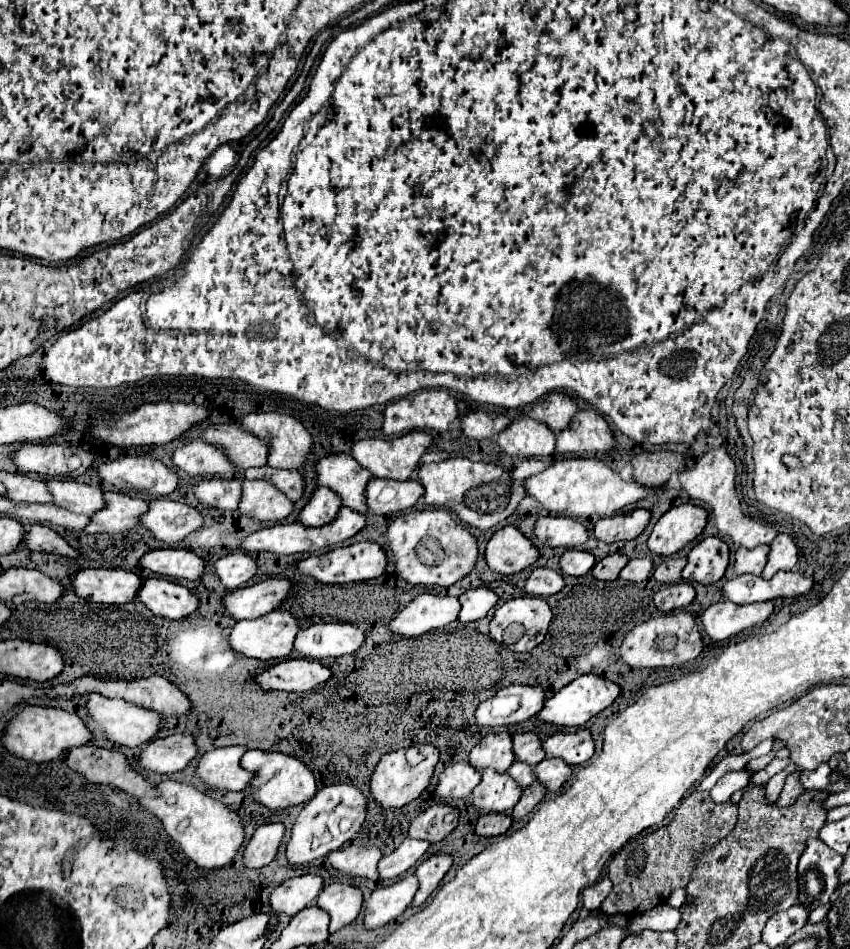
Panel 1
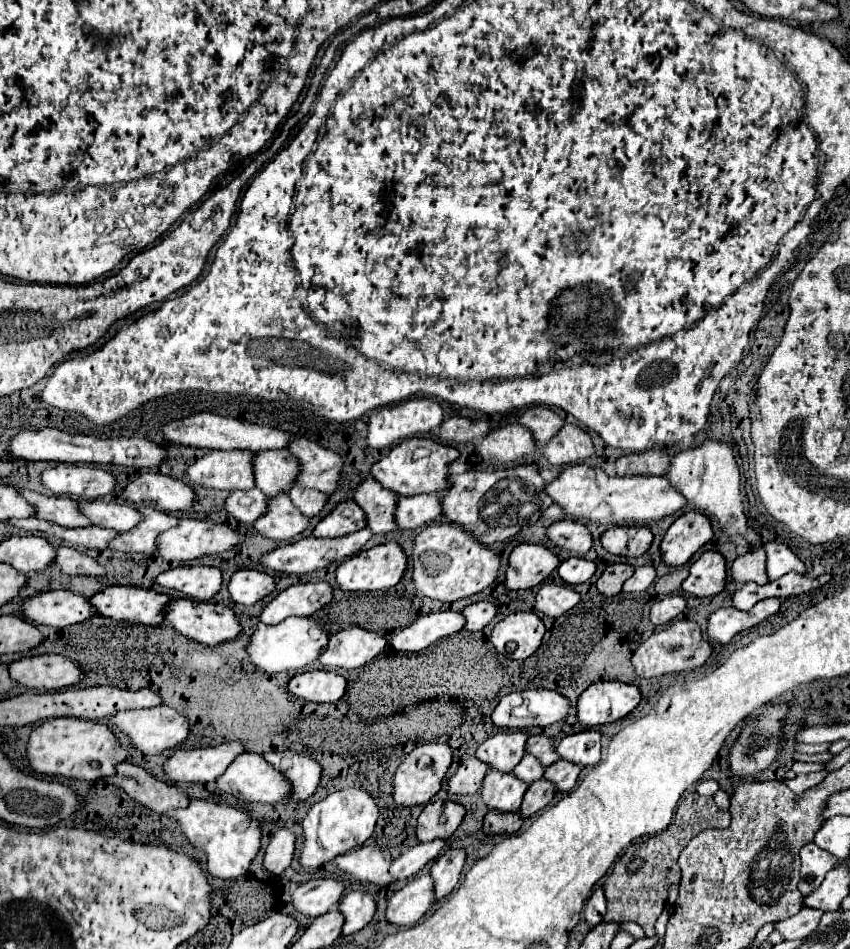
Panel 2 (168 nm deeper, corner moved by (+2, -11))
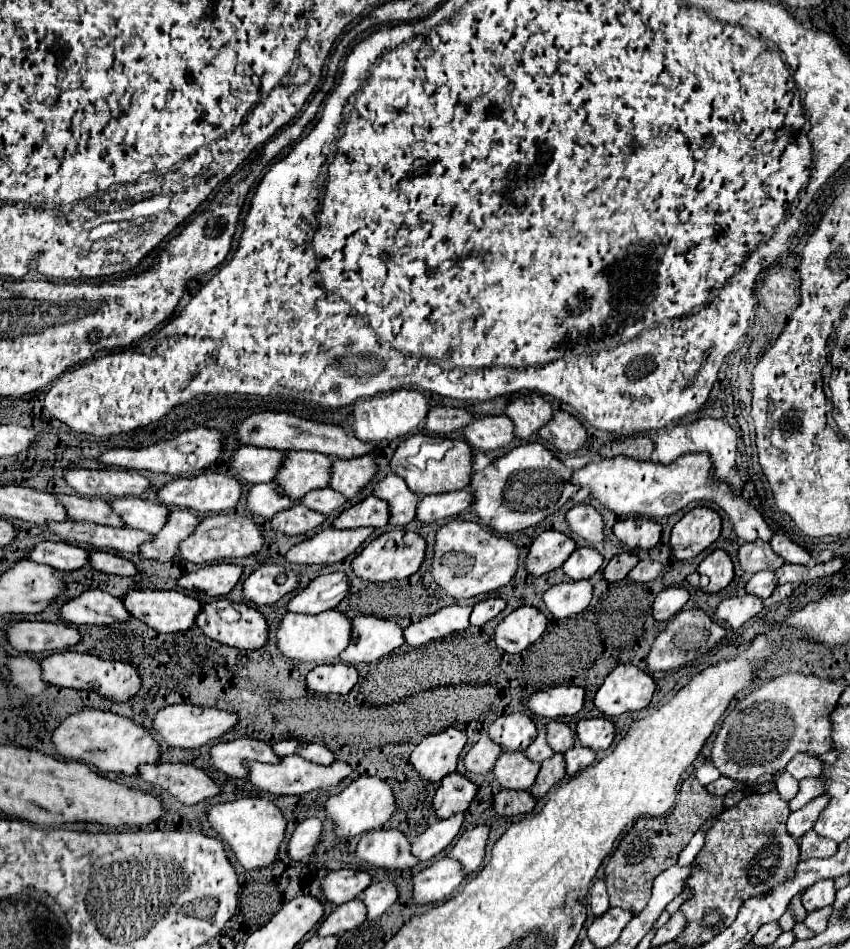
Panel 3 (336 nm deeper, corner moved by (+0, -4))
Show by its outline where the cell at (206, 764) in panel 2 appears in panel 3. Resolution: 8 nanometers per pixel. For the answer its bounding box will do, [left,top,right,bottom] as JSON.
[211,738,281,778]

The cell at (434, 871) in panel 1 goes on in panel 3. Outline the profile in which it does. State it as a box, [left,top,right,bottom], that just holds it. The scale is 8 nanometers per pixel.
[449,826,489,872]

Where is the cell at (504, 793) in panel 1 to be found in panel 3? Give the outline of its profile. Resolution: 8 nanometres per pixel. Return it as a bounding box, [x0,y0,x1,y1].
[493,752,539,790]

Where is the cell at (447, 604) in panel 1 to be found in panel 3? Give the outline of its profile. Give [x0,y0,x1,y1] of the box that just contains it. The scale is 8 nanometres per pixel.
[405,604,471,646]

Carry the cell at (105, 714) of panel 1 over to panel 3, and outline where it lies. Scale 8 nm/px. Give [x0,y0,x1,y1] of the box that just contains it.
[153,704,239,748]

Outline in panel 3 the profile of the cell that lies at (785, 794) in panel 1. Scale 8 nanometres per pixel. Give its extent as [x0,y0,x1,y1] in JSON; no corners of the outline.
[777,772,799,800]

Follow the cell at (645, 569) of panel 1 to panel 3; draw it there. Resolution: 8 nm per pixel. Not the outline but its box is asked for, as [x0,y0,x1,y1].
[629,560,663,582]

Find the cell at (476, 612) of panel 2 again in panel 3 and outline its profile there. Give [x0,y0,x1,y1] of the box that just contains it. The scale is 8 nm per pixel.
[471,598,507,626]

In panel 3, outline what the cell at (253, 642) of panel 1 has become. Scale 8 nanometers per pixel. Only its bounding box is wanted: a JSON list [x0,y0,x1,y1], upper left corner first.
[277,610,353,664]

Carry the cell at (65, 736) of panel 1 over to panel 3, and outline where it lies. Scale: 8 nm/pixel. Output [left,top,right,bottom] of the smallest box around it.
[53,710,161,776]

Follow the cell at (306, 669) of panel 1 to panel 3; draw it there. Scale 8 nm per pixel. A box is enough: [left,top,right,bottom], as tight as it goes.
[307,664,359,694]

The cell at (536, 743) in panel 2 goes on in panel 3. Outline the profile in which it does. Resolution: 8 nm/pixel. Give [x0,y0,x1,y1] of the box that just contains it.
[547,722,575,752]

